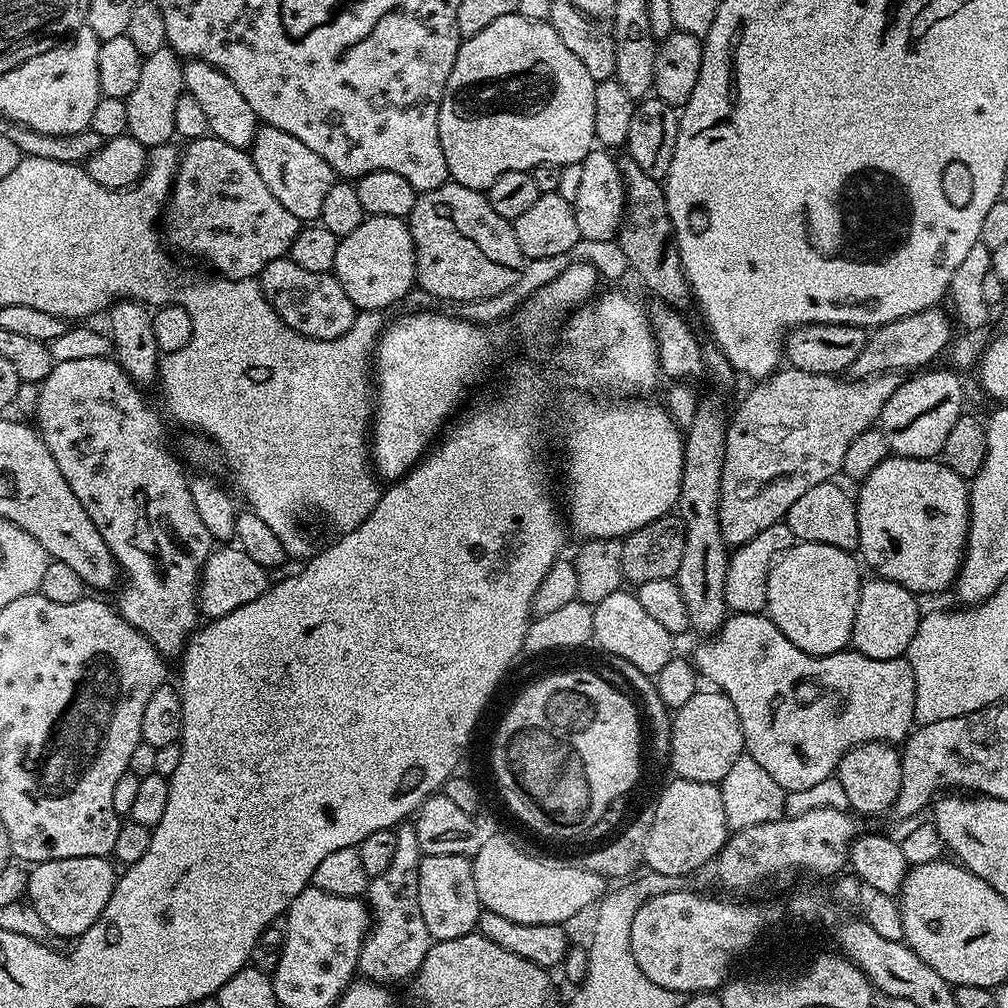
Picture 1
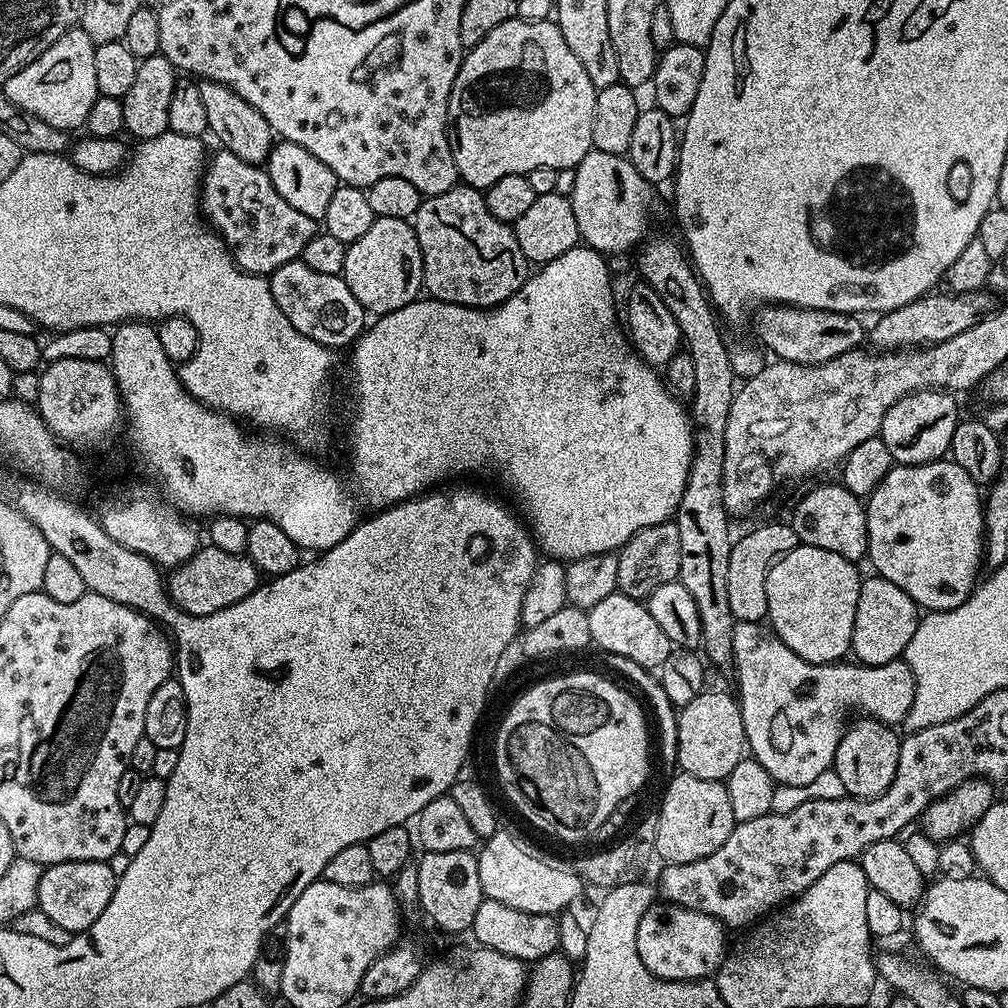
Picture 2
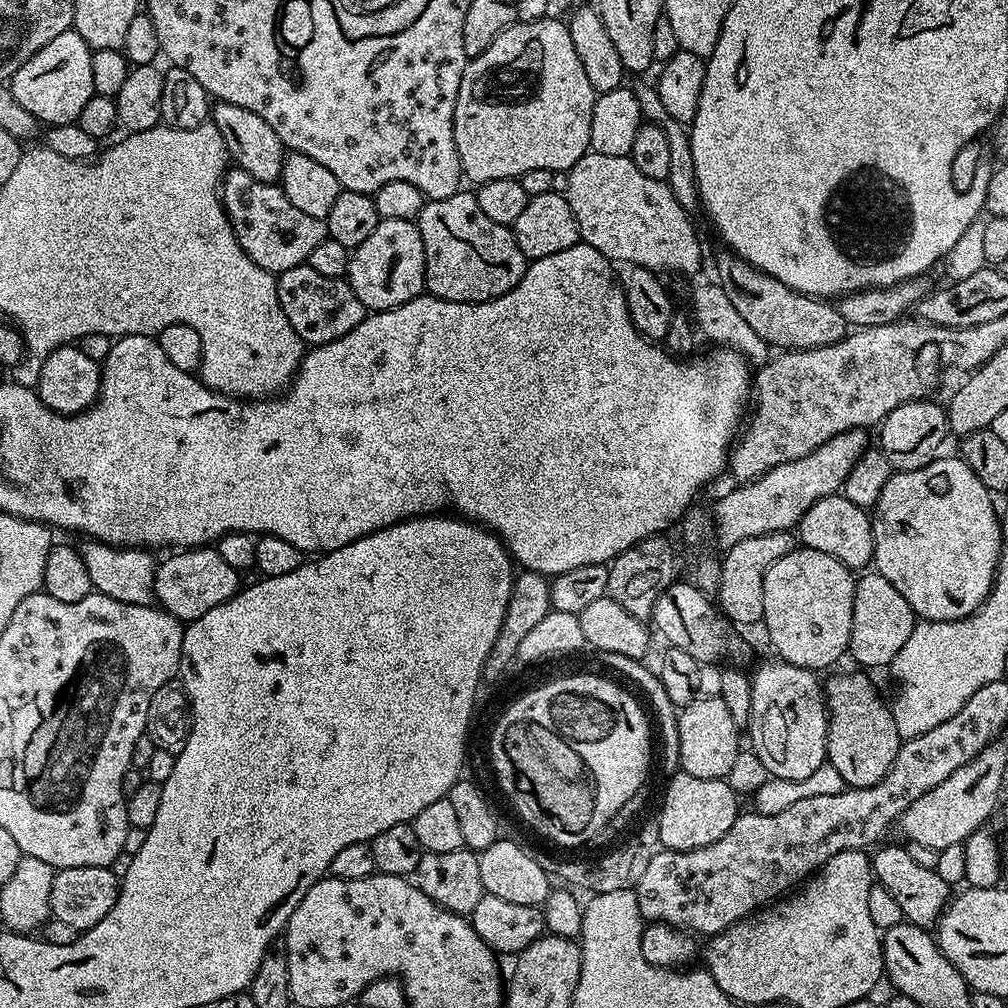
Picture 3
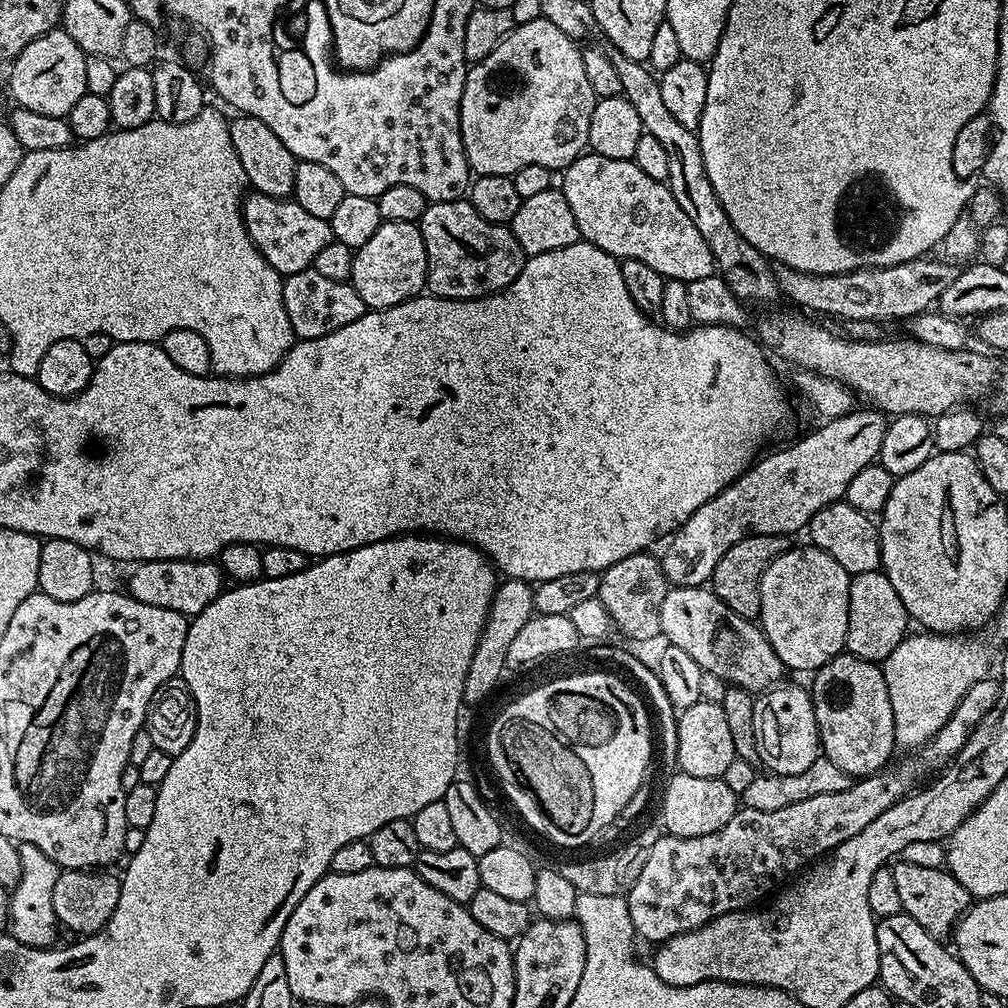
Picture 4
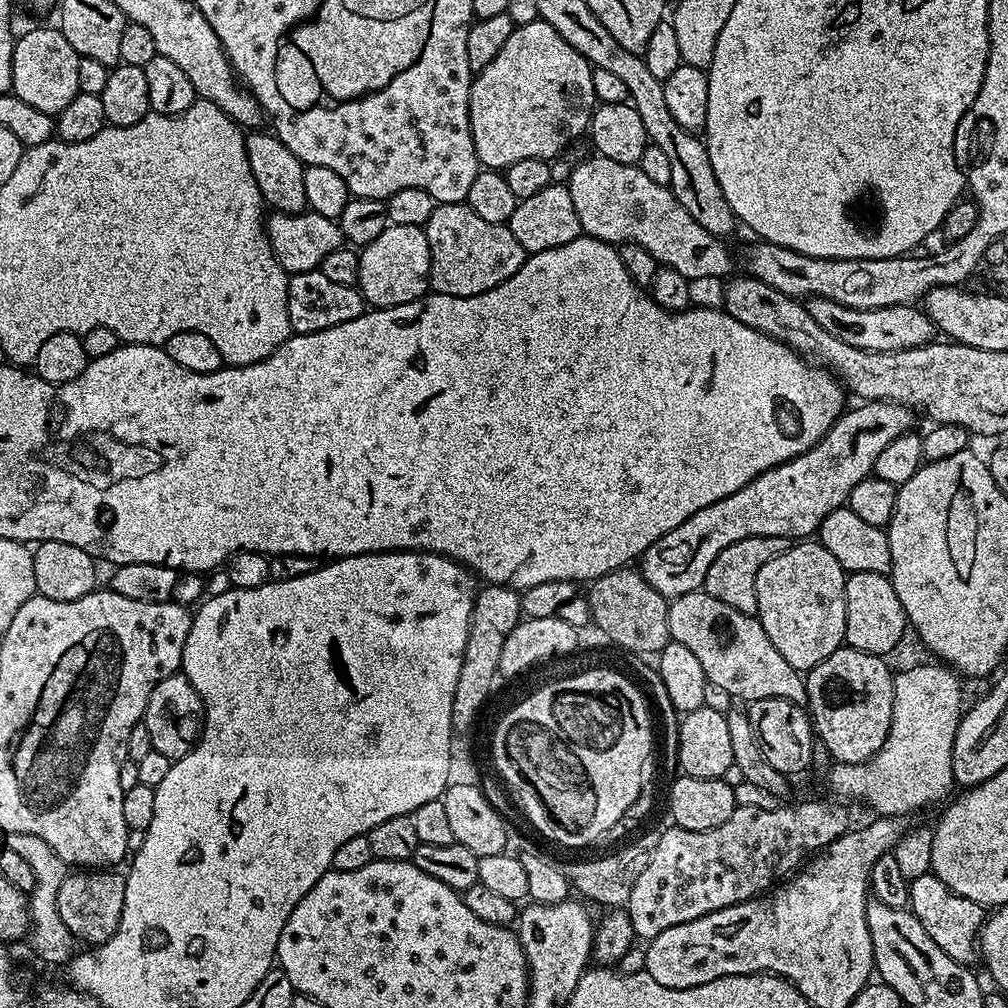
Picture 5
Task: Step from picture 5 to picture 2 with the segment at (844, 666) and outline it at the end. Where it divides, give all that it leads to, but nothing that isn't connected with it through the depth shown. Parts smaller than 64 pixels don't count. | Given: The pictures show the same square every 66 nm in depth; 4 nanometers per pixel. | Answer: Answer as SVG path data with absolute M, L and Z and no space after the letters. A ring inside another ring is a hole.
M856 719L845 727L844 736L838 742L838 750L832 759L832 768L836 770L847 795L855 796L857 800L872 800L875 796L881 796L890 782L894 782L900 761L901 737L896 736L895 727L883 724L880 720Z

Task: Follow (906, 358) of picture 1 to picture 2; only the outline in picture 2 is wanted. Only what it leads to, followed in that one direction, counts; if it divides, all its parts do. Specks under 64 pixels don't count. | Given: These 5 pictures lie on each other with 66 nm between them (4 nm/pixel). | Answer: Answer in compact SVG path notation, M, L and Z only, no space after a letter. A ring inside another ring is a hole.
M936 290L927 296L920 296L917 300L906 302L906 306L898 306L894 310L883 313L877 319L880 321L873 328L867 329L867 343L876 350L907 350L915 346L941 344L946 338L954 338L954 334L962 334L962 330L970 330L970 326L977 324L983 316L995 312L998 307L998 300L994 298L996 296L988 290L957 292L955 294L948 290L940 291Z

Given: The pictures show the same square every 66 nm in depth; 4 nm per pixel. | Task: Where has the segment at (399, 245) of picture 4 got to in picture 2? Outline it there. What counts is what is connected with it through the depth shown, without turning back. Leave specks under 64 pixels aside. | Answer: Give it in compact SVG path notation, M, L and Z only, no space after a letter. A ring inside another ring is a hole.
M377 216L370 226L370 230L366 230L366 234L362 234L362 238L358 238L358 242L347 245L346 262L342 275L346 286L350 286L350 294L354 294L354 298L358 298L365 313L379 318L394 310L402 310L402 306L418 299L424 286L424 263L415 227L402 218Z

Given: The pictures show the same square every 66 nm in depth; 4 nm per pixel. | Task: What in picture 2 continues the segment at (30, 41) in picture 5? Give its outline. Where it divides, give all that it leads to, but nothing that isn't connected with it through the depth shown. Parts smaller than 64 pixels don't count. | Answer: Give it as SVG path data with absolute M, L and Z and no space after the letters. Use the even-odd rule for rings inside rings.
M79 26L72 28L50 50L46 50L38 58L34 58L18 74L14 74L2 85L2 90L24 112L34 114L34 118L42 118L42 122L50 122L50 126L73 130L85 123L90 114L90 106L94 106L96 97L100 95L98 82L94 79L94 50L90 34L86 34Z

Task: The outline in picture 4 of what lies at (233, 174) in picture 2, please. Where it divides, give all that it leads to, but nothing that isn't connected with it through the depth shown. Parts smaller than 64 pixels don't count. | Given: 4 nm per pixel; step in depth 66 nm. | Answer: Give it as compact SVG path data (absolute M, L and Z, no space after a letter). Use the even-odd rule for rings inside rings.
M253 191L245 195L242 207L244 225L250 238L262 258L266 258L266 262L270 262L270 266L278 270L283 277L311 268L314 258L318 258L318 253L333 241L331 223L302 210L302 206L298 206L295 199L279 200Z

